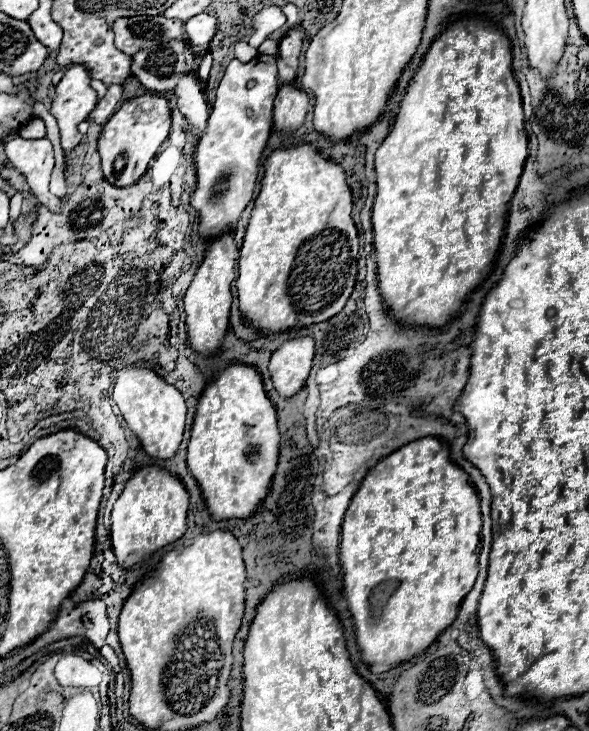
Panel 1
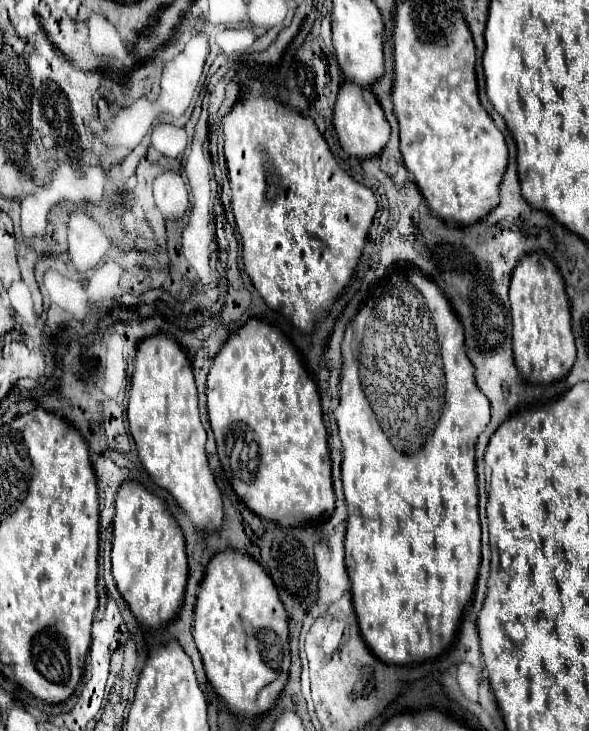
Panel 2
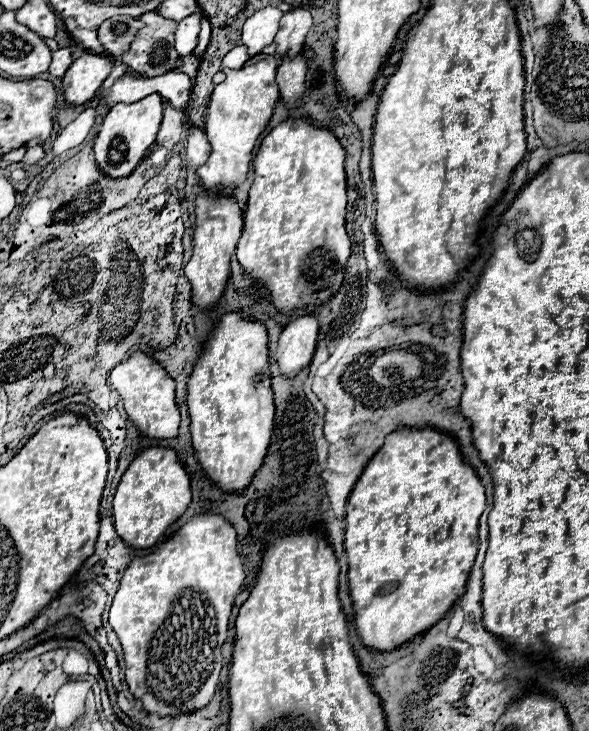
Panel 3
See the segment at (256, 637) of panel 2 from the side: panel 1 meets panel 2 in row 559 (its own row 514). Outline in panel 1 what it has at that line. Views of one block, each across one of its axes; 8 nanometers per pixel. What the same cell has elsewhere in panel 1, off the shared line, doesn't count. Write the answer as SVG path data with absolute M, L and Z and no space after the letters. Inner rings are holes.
M228 364L220 372L220 376L214 382L210 382L206 390L200 394L188 442L188 468L192 476L198 480L206 506L216 520L242 518L254 514L256 506L266 496L270 480L274 476L274 468L278 462L278 440L280 434L276 428L276 408L264 392L260 374L250 364Z

